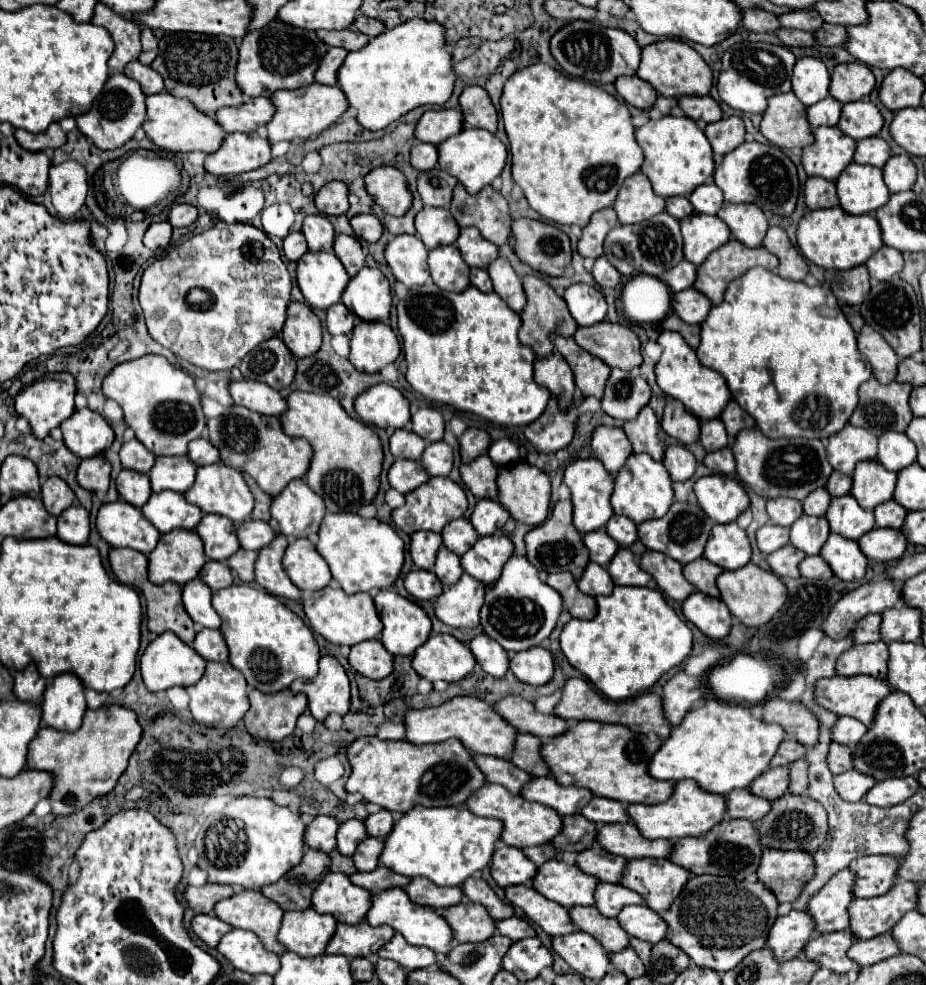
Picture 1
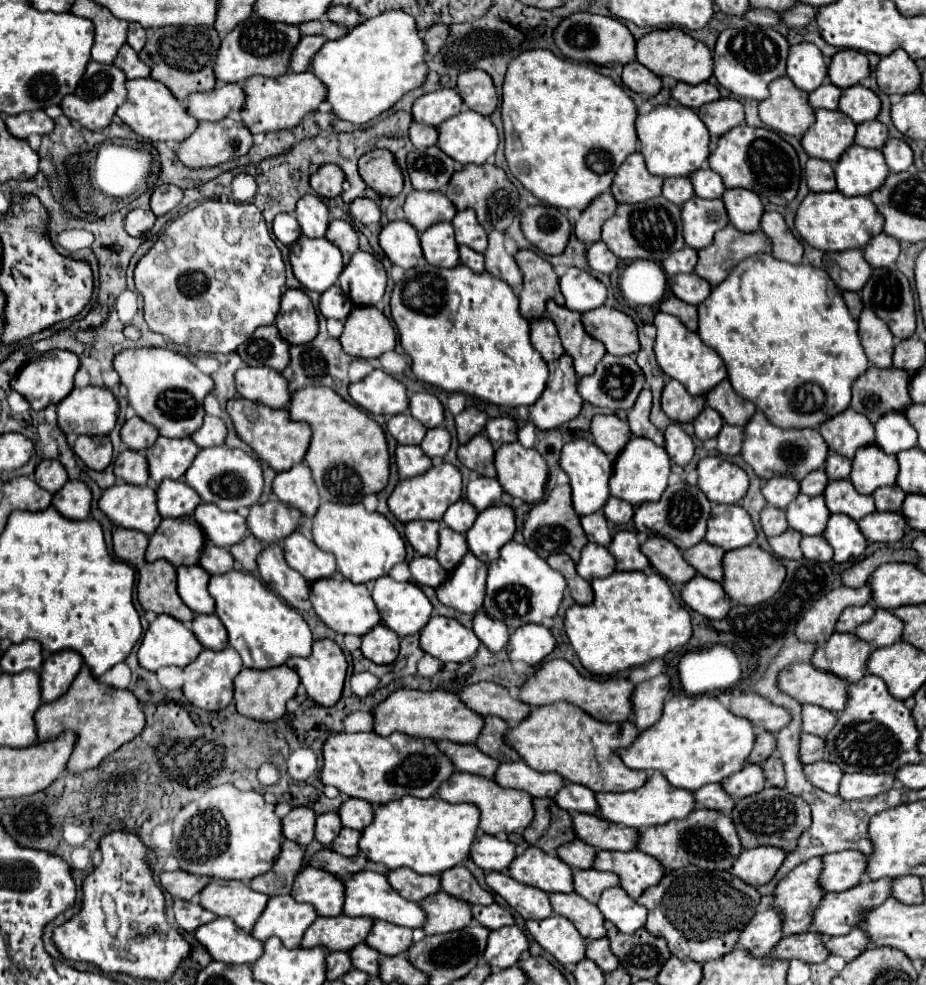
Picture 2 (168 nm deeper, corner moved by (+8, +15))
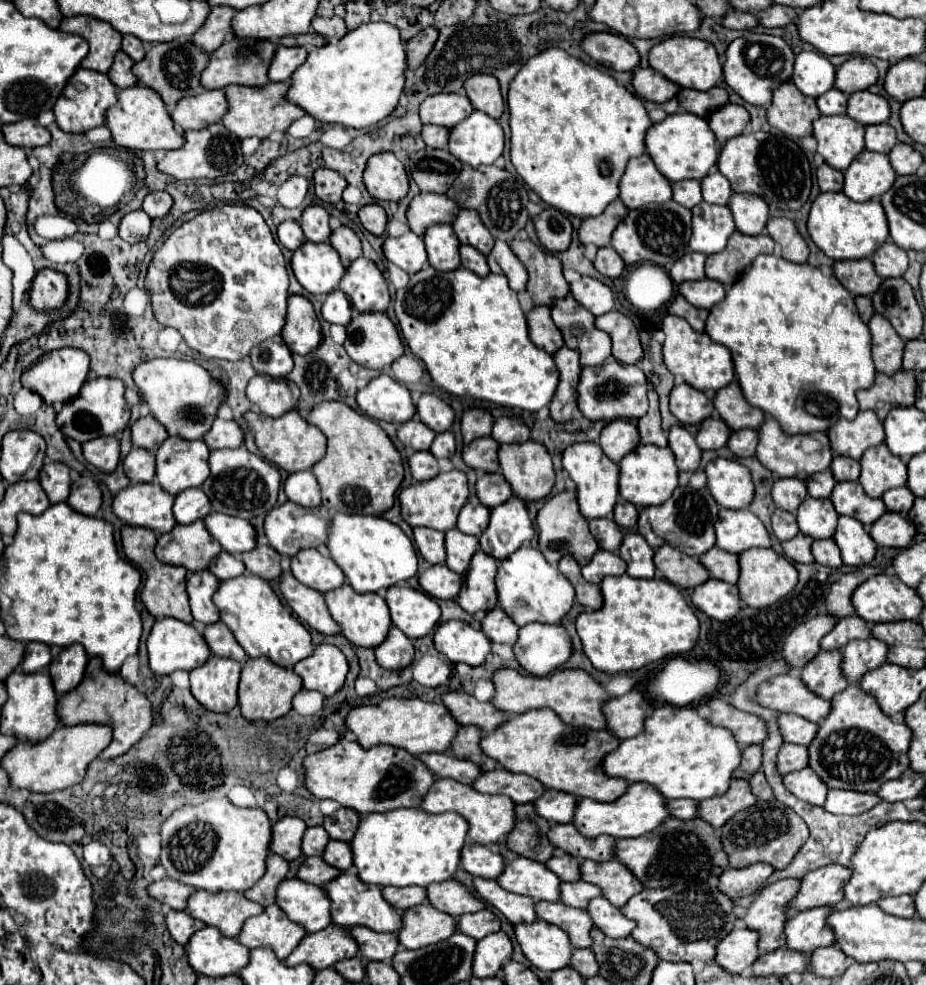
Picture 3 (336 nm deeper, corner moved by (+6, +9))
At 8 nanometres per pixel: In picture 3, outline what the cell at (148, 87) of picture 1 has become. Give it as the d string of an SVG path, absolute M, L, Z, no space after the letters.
M120 50L120 52L116 54L116 58L114 58L112 68L108 70L110 80L112 80L120 90L138 84L138 78L134 78L134 74L132 74L132 66L134 66L132 58L130 58L126 52Z

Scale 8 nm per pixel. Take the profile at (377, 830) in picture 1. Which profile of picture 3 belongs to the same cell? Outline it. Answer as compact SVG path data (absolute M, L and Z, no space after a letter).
M340 808L334 812L334 816L328 816L324 820L324 828L332 840L350 842L350 838L354 838L354 830L358 830L358 822L360 814L356 810Z

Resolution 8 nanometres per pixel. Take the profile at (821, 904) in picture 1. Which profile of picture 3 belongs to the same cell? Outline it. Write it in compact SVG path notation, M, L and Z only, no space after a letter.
M778 880L774 884L764 886L752 906L748 908L744 922L748 928L760 932L758 946L764 952L772 952L784 946L786 936L782 934L782 926L790 914L790 898L798 894L800 880Z

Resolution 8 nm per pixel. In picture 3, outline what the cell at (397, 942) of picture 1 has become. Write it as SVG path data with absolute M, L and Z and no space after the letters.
M366 926L350 928L350 934L360 946L360 954L366 960L378 960L378 962L390 962L398 950L398 938L394 934L382 934L374 930L366 930Z

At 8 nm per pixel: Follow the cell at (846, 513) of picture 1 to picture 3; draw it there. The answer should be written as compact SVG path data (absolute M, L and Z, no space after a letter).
M838 482L830 500L840 516L856 518L868 528L886 512L884 502L880 498L866 496L858 482Z

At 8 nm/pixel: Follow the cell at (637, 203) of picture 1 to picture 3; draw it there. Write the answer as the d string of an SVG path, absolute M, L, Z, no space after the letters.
M648 154L630 158L620 180L620 198L628 208L640 208L652 202L666 202L672 198L670 182L656 170Z

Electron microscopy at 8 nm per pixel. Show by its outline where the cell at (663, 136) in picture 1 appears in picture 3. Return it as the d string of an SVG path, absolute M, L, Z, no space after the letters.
M688 112L668 114L662 122L652 124L652 128L646 132L646 150L654 160L654 164L658 166L658 172L670 182L678 182L686 178L702 180L716 164L714 132L710 130L706 118Z

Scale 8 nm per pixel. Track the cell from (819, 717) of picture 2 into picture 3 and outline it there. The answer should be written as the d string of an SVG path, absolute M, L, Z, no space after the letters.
M782 714L778 718L784 742L792 742L792 744L804 744L808 746L814 738L814 734L818 732L818 724L816 722L806 722L806 718L798 718L796 714Z

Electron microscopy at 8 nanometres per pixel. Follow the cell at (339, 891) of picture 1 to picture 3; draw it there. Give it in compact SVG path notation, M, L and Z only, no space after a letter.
M298 878L284 880L278 886L276 904L286 910L292 922L302 924L310 934L330 926L330 902L326 902L326 894L322 894L320 886Z

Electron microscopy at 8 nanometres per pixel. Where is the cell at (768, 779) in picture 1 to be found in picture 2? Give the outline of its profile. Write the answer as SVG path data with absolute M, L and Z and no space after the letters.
M746 764L740 772L724 778L720 784L722 784L722 788L724 788L734 800L752 796L752 794L760 792L760 790L766 786L766 784L764 784L764 774L760 772L760 766L758 766L758 764Z

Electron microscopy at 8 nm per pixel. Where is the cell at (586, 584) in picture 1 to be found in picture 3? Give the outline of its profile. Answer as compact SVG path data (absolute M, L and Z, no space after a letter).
M598 550L594 554L594 558L582 568L582 576L584 580L592 582L592 584L600 584L606 576L618 576L618 574L624 574L626 572L626 562L614 554L614 552L608 552L608 550Z

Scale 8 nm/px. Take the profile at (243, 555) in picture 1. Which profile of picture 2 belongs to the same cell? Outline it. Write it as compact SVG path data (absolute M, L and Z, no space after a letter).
M246 536L240 544L234 544L232 548L230 548L230 552L232 552L232 556L248 570L248 572L258 572L258 564L256 564L256 558L258 558L258 554L264 550L264 544L258 540L258 538L254 538L254 536Z

